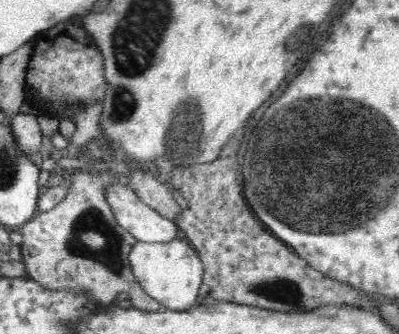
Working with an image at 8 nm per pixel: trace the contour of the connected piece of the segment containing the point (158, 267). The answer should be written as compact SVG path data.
M185 239L171 242L141 242L133 245L130 265L141 288L167 309L184 311L195 307L203 282L204 268L197 251Z

